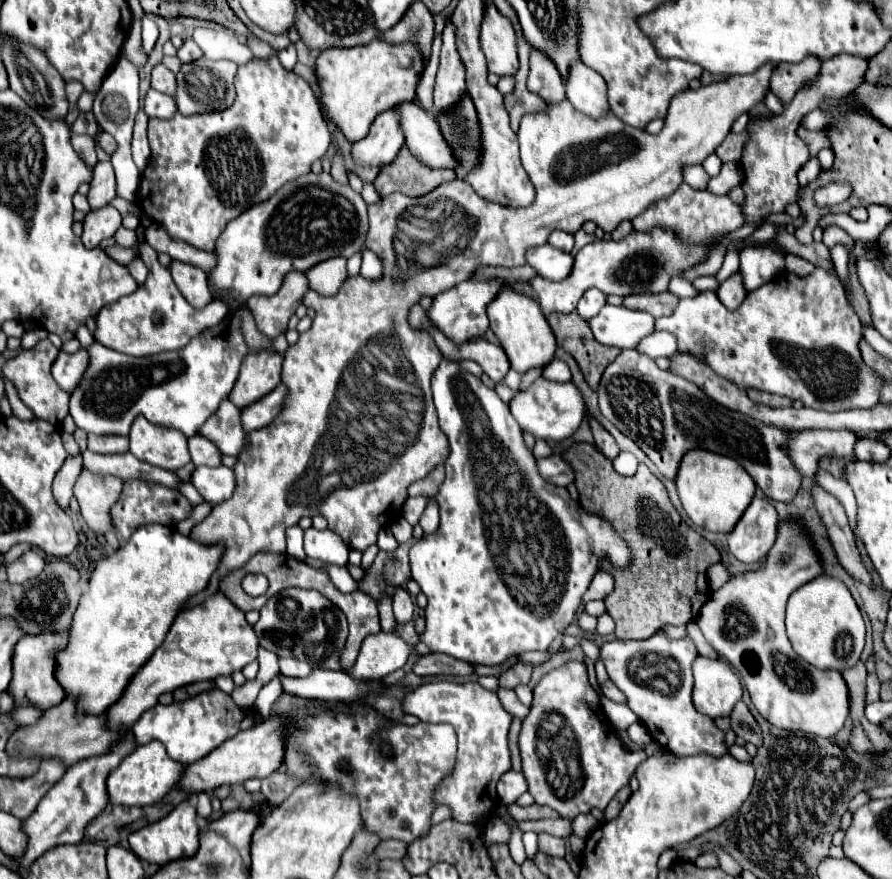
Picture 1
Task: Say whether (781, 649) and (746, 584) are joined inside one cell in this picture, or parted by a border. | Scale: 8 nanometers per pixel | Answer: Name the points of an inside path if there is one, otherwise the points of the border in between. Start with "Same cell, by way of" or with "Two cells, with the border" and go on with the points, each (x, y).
Same cell, by way of (781, 636)

